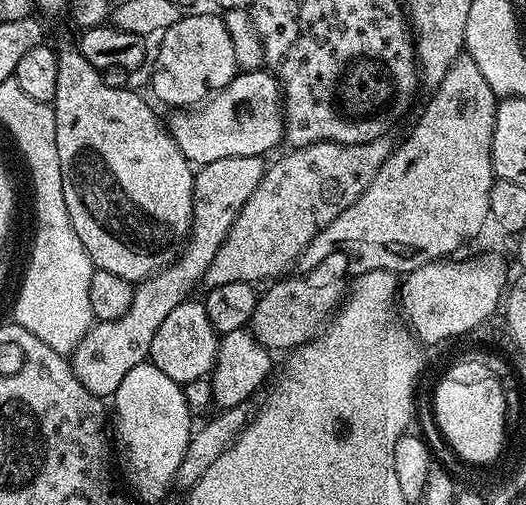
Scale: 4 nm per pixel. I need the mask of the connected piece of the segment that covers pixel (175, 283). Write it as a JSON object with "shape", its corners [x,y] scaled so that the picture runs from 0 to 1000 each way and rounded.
{"shape":[[[489,307],[418,311],[418,319],[386,323],[371,337],[369,436],[346,503],[321,527],[257,566],[251,604],[236,628],[221,628],[221,636],[181,638],[131,705],[133,725],[160,770],[188,786],[215,784],[245,735],[283,713],[297,651],[304,651],[312,628],[319,628],[335,604],[356,598],[361,574],[384,560],[395,525],[403,525],[403,509],[411,509],[411,493],[418,493],[456,414],[464,414],[464,398],[487,382],[487,366],[494,366],[508,333],[508,325],[498,321]]]}

